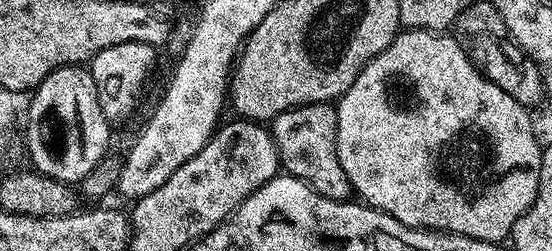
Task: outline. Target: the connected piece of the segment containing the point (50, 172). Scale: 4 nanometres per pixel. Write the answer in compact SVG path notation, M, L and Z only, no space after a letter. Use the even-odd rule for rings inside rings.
M83 65L59 67L39 82L31 97L27 107L30 166L45 177L78 184L108 154L107 142L113 131L101 109L101 97L90 70Z

